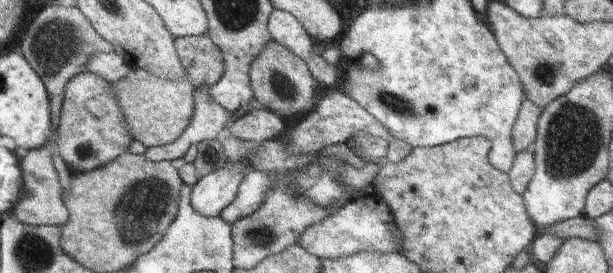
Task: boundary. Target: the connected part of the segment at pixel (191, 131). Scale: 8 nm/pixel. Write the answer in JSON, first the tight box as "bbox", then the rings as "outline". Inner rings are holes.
{"bbox":[144,87,263,163],"outline":[[[195,87],[194,114],[192,114],[192,120],[188,122],[188,126],[182,130],[177,140],[160,147],[148,147],[144,156],[152,163],[183,159],[192,144],[215,140],[227,121],[244,116],[253,108],[263,109],[262,104],[255,98],[250,100],[246,109],[242,108],[239,112],[228,114],[216,100],[212,100],[208,96],[206,89]]]}

